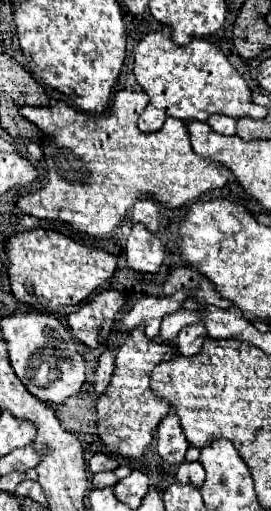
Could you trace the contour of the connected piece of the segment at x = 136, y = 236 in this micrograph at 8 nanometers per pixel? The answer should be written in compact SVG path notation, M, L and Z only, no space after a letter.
M132 224L126 240L128 266L138 272L158 272L164 262L164 244L144 224Z

